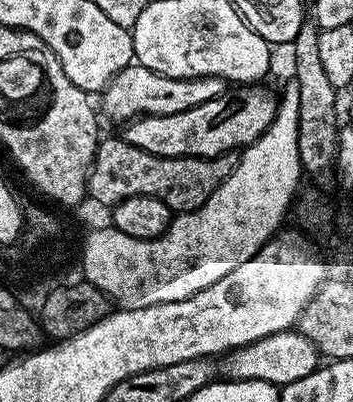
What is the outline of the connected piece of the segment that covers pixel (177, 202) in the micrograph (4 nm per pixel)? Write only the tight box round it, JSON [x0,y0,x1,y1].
[87,137,238,212]

